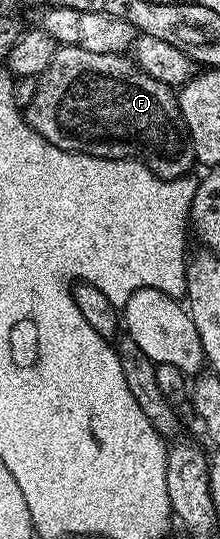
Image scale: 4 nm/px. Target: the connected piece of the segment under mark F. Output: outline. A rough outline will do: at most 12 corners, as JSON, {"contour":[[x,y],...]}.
{"contour":[[59,46],[25,119],[53,146],[196,158],[176,93],[117,52]]}

